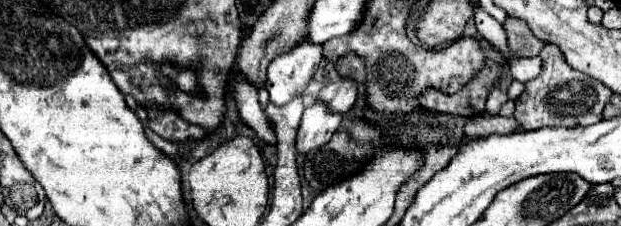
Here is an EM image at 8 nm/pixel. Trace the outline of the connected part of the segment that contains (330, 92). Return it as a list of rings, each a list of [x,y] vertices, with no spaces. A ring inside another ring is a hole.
[[[339,79],[335,83],[327,83],[319,91],[319,99],[327,101],[333,111],[347,113],[357,101],[357,81],[355,79]]]

